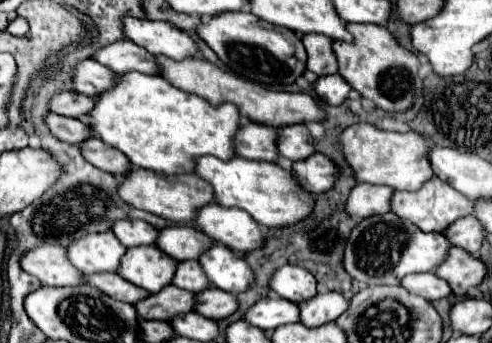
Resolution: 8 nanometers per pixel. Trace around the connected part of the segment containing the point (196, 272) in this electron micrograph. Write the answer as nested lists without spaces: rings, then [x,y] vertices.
[[[181,261],[173,275],[173,285],[191,293],[199,293],[209,287],[209,281],[197,261]]]

